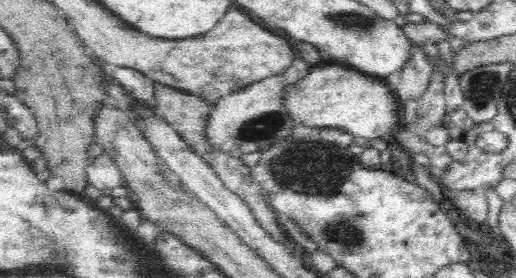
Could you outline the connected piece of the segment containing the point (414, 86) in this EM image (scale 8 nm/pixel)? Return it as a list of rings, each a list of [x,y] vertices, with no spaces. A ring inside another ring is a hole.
[[[413,45],[411,56],[401,70],[401,84],[393,89],[401,106],[408,100],[420,99],[428,87],[432,70],[431,61],[422,47]]]

